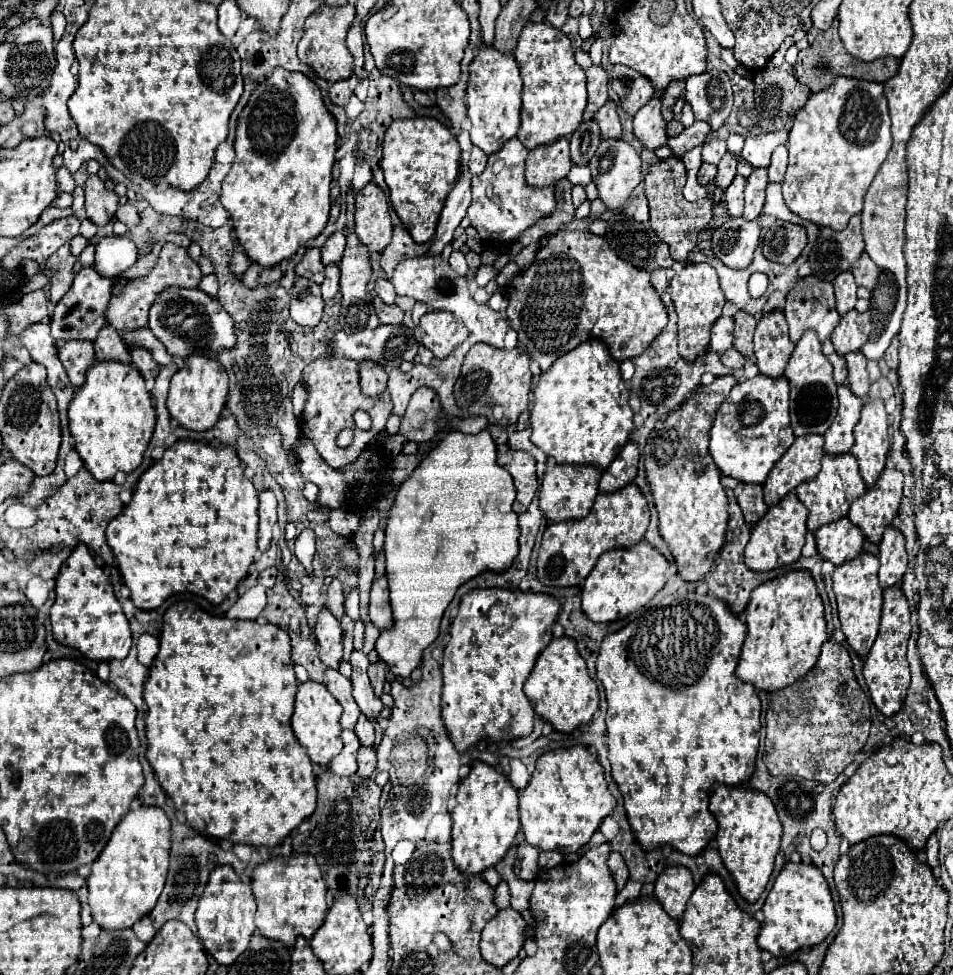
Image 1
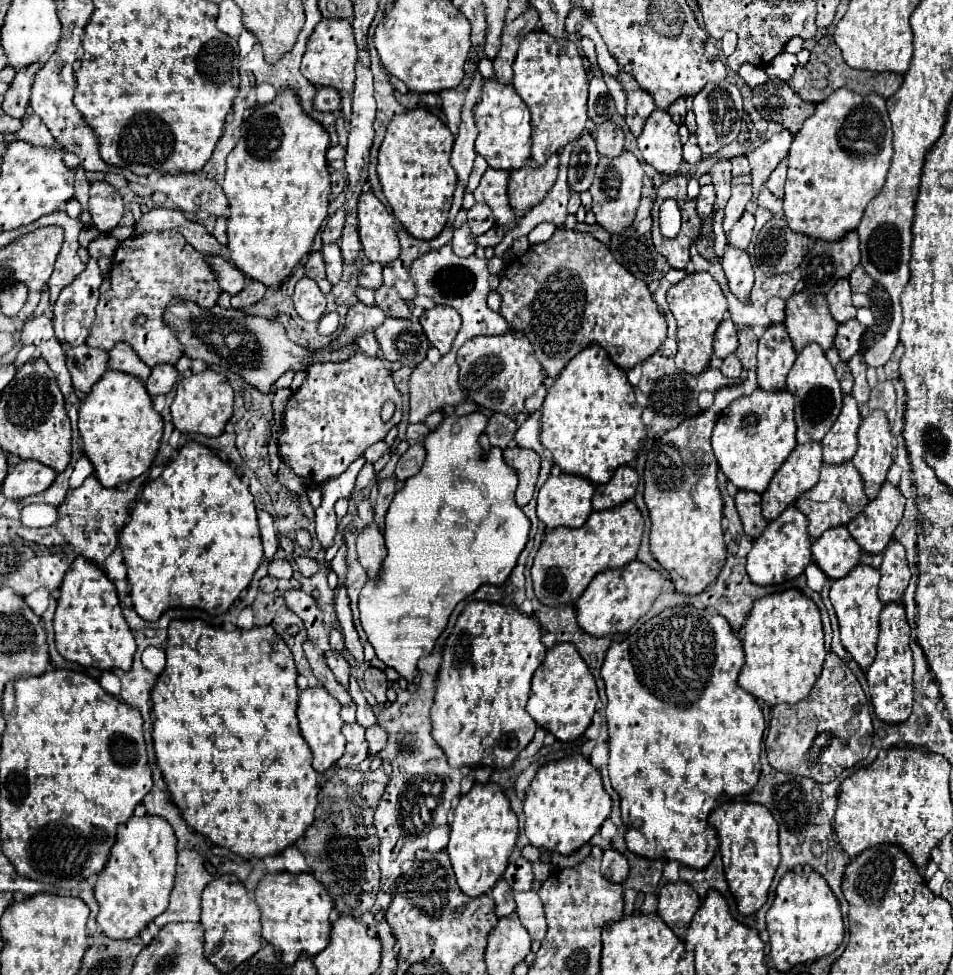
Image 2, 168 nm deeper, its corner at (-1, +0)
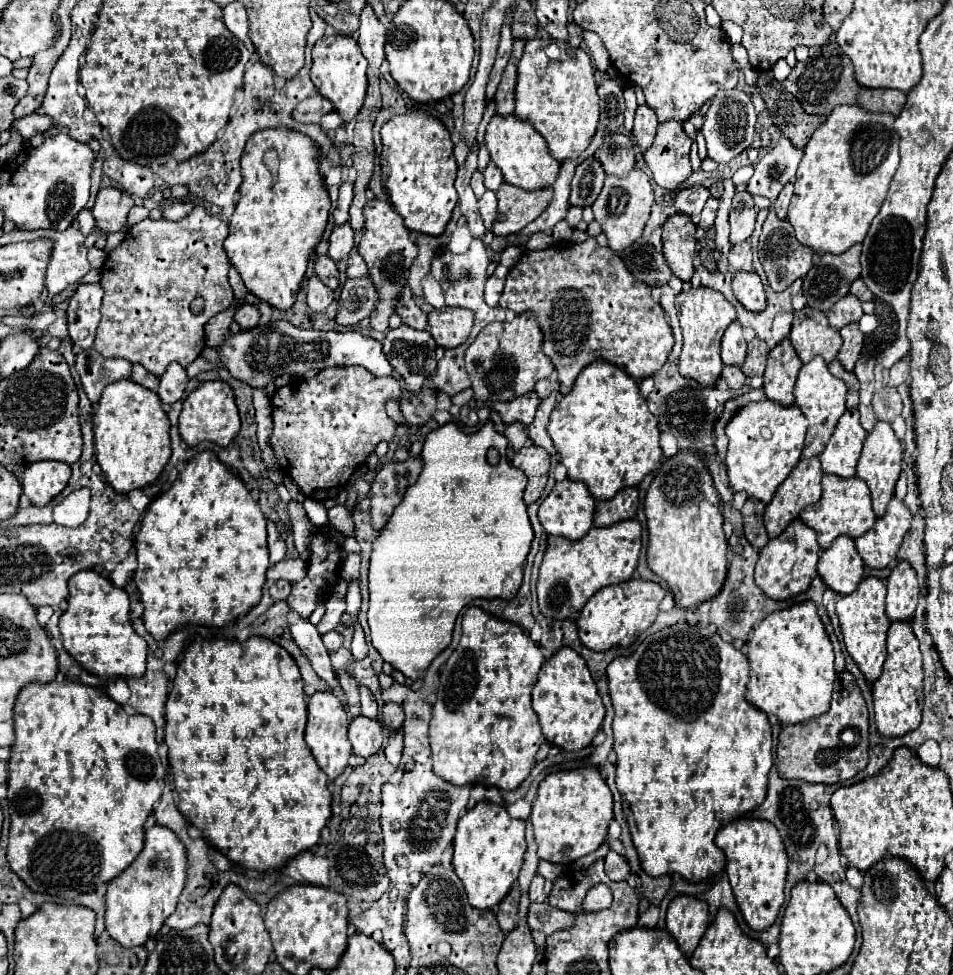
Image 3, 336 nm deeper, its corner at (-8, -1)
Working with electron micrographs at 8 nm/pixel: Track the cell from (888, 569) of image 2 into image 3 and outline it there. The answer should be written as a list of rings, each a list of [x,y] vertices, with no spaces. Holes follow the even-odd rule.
[[[897,562],[887,578],[885,614],[891,622],[907,622],[913,618],[919,600],[919,582],[915,570],[907,562]]]

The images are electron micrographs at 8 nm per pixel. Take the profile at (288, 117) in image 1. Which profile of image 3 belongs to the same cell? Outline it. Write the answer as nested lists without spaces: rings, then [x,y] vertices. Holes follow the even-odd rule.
[[[273,128],[251,136],[241,158],[241,198],[229,222],[225,252],[231,266],[235,266],[243,278],[247,290],[279,310],[287,310],[295,304],[309,256],[323,236],[331,208],[329,194],[319,174],[317,156],[319,148],[309,136],[291,132],[289,128]],[[271,148],[279,158],[275,172],[271,172],[263,162],[265,152]]]

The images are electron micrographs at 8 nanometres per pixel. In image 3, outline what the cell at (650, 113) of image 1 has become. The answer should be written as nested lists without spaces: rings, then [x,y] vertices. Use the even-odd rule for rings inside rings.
[[[675,120],[663,122],[657,128],[657,136],[653,146],[645,152],[645,162],[649,166],[649,170],[653,172],[653,180],[667,190],[675,190],[679,188],[691,174],[691,160],[689,160],[689,150],[691,150],[691,140],[689,136],[683,132],[683,126]]]

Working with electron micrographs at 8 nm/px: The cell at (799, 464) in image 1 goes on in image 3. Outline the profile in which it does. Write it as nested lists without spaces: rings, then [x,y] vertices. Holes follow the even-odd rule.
[[[817,456],[801,460],[787,480],[777,488],[773,500],[765,508],[763,524],[769,538],[779,536],[789,522],[793,522],[805,506],[821,498],[821,462]]]

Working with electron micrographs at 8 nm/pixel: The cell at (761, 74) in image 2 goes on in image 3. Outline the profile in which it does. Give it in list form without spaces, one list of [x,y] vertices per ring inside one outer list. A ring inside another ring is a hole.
[[[835,42],[811,48],[809,58],[793,68],[791,76],[783,82],[783,86],[801,102],[807,114],[817,116],[829,116],[839,104],[855,104],[859,108],[867,108],[867,112],[887,112],[897,118],[905,104],[905,94],[899,90],[869,90],[859,86],[853,78],[853,66],[849,56]]]

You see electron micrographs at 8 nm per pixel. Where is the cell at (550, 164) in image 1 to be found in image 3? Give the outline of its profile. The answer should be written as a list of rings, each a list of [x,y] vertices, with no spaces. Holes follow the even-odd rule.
[[[501,184],[497,192],[497,218],[491,232],[495,236],[519,234],[529,222],[533,222],[549,204],[553,190],[527,192],[513,188],[511,184]]]

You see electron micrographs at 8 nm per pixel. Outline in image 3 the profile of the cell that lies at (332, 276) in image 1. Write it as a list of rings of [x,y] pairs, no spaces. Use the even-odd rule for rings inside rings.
[[[341,224],[341,226],[335,226],[331,236],[329,236],[329,256],[339,262],[339,260],[345,260],[351,250],[355,246],[355,232],[351,228],[351,224]]]

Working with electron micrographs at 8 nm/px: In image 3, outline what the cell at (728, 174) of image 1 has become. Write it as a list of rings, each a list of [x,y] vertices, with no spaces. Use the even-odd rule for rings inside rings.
[[[709,198],[709,200],[705,202],[705,208],[703,208],[703,212],[701,212],[701,220],[699,220],[697,228],[709,230],[709,228],[713,226],[713,222],[715,222],[717,208],[719,208],[719,200],[717,200],[717,198]]]

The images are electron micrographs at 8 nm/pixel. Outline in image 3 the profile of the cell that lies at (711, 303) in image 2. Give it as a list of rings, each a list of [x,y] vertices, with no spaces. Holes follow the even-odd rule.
[[[705,286],[683,290],[677,296],[675,306],[679,310],[679,324],[683,330],[683,350],[679,356],[679,372],[681,376],[693,378],[703,386],[713,386],[723,368],[723,362],[719,356],[721,336],[725,328],[735,320],[735,308],[731,308],[731,304],[727,304],[727,300],[719,292]]]

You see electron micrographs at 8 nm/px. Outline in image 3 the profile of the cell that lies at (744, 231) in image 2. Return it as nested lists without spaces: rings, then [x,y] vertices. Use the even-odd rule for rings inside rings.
[[[749,240],[743,242],[743,244],[735,244],[731,246],[729,254],[729,268],[731,272],[751,272],[753,270],[753,264],[751,264],[751,244]]]

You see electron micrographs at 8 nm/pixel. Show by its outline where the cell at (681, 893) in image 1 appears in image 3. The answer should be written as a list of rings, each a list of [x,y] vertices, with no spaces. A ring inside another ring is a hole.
[[[677,896],[667,910],[667,932],[679,942],[681,952],[689,958],[709,926],[709,908],[703,900]]]

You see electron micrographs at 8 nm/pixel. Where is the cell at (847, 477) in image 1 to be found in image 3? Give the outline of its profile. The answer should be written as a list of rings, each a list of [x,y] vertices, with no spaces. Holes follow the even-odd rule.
[[[825,474],[823,476],[823,496],[821,496],[821,500],[817,504],[807,506],[801,512],[799,520],[817,532],[819,546],[823,550],[827,550],[837,536],[859,538],[861,534],[865,534],[867,530],[873,528],[877,518],[875,518],[873,508],[871,508],[869,488],[867,488],[867,484],[863,480],[859,480],[857,476],[853,476],[853,478],[837,478],[837,476]]]

